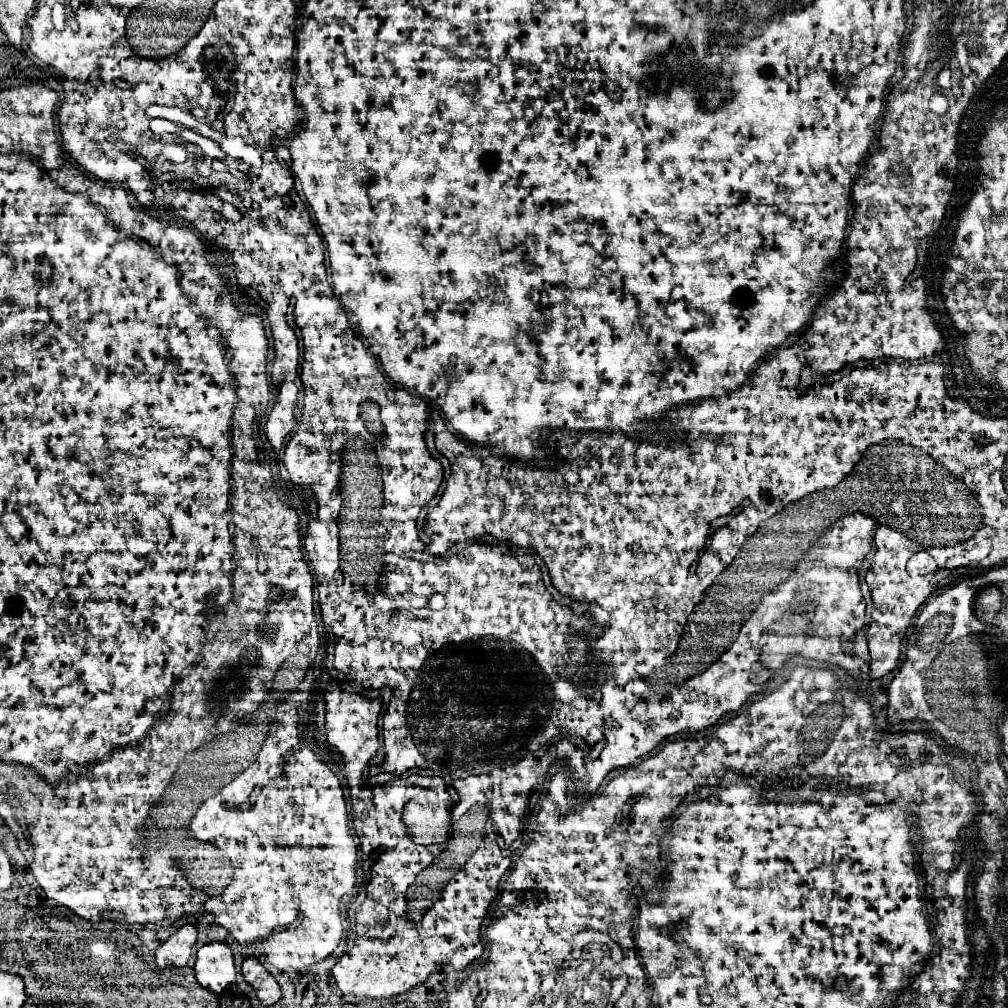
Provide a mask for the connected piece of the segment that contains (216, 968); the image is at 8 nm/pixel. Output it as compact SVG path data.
M207 943L197 951L195 979L201 987L219 995L235 989L233 953L225 943Z

